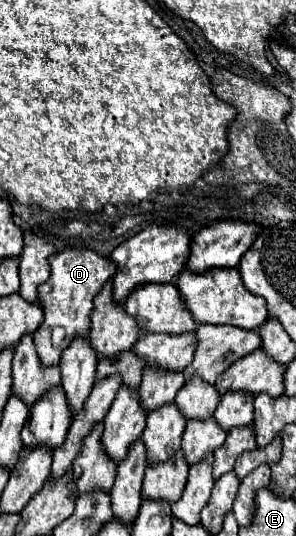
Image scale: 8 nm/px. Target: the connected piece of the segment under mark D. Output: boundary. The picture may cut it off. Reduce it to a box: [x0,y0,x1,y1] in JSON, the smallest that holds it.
[34,247,116,365]

